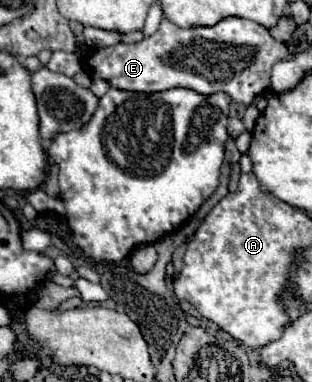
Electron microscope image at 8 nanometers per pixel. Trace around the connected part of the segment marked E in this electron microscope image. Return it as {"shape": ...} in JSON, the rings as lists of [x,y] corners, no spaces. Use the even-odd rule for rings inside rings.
{"shape":[[[163,17],[157,33],[145,37],[139,43],[117,43],[113,47],[93,49],[93,53],[87,59],[87,67],[91,69],[91,77],[109,81],[111,87],[123,89],[123,91],[155,93],[155,91],[165,91],[165,89],[173,89],[173,87],[193,89],[201,95],[225,91],[227,95],[231,95],[233,101],[237,101],[241,105],[251,105],[253,97],[257,97],[269,89],[271,67],[277,61],[289,59],[289,57],[291,55],[289,55],[285,43],[277,43],[263,25],[249,21],[249,19],[225,17],[211,27],[197,25],[197,27],[183,29],[183,27],[173,25],[167,17]]]}

